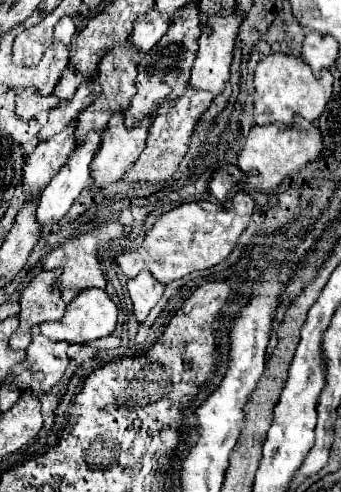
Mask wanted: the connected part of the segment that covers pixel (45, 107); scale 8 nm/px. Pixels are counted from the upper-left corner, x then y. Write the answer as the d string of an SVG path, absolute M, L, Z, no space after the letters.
M28 88L16 96L16 116L20 120L32 120L40 112L50 112L54 106L58 106L58 98L54 94L40 98Z

